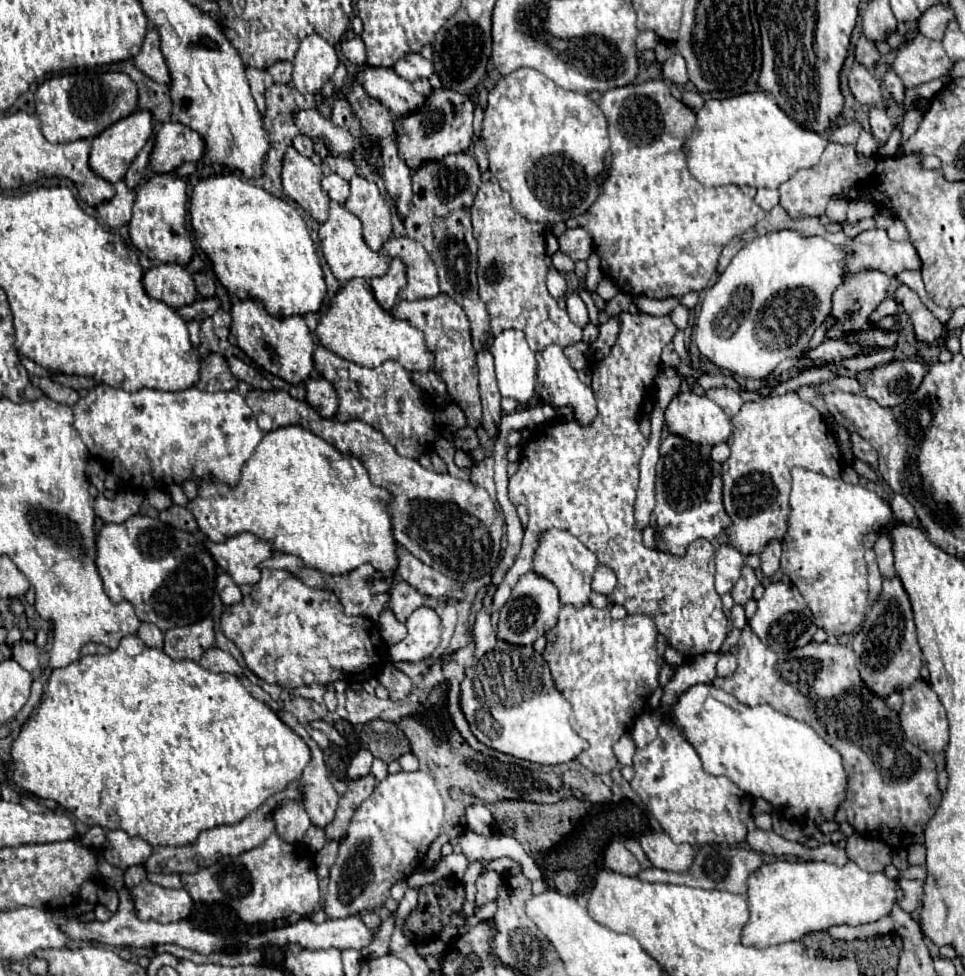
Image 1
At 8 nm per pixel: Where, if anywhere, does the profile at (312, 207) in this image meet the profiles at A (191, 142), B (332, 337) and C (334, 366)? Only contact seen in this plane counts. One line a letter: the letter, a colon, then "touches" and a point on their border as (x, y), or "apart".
A: apart
B: apart
C: apart

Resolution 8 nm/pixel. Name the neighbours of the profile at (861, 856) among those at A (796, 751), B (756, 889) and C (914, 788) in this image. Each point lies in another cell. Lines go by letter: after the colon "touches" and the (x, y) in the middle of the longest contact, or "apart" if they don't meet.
A: apart
B: touches (865, 869)
C: touches (876, 838)

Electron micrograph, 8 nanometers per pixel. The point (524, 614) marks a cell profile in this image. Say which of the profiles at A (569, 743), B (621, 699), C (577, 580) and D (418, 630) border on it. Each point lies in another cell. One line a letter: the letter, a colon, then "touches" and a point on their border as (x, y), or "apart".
A: touches (508, 642)
B: touches (556, 622)
C: touches (549, 581)
D: apart

